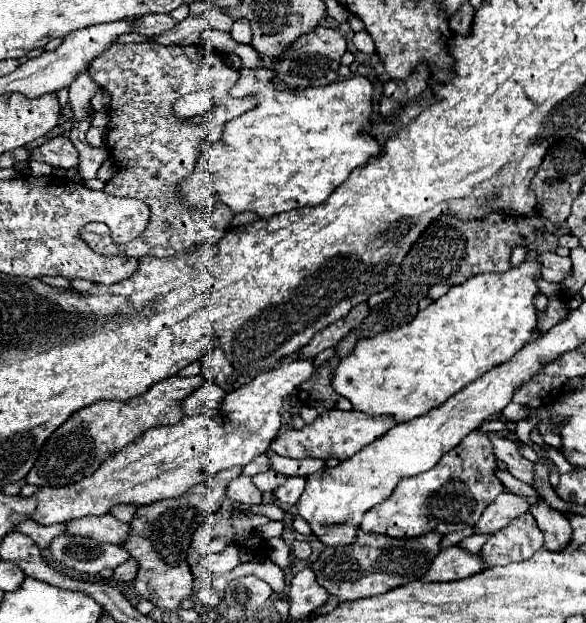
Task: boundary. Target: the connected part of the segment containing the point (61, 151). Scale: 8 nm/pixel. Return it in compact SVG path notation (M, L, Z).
M50 137L40 147L34 147L30 151L30 159L62 169L72 169L78 165L76 149L68 137Z

